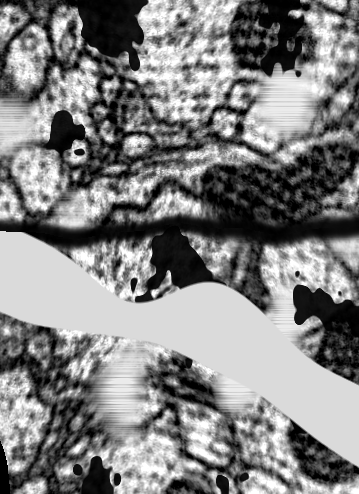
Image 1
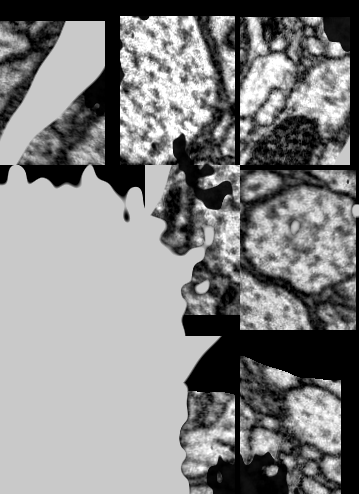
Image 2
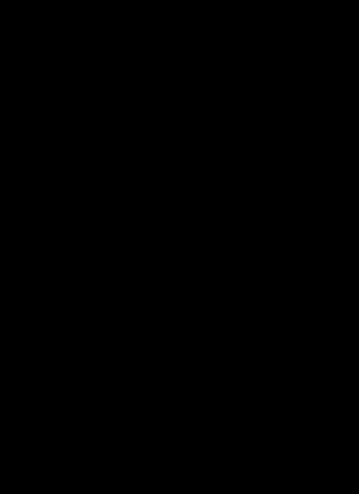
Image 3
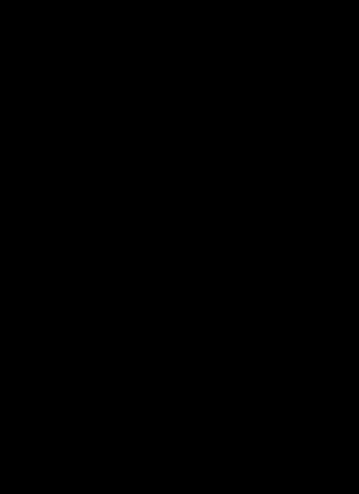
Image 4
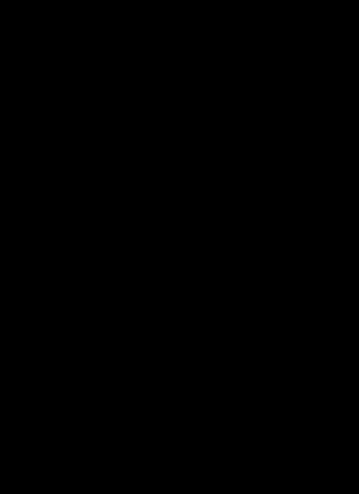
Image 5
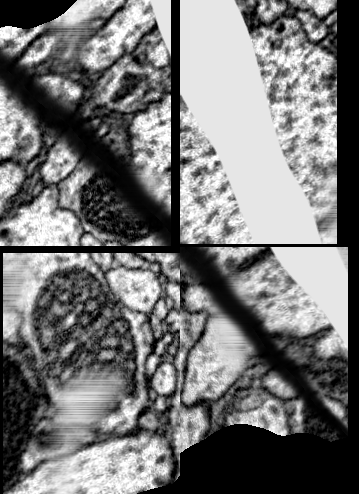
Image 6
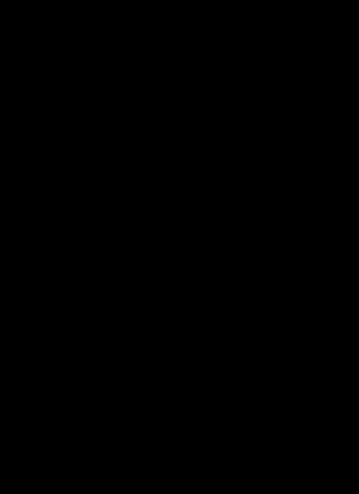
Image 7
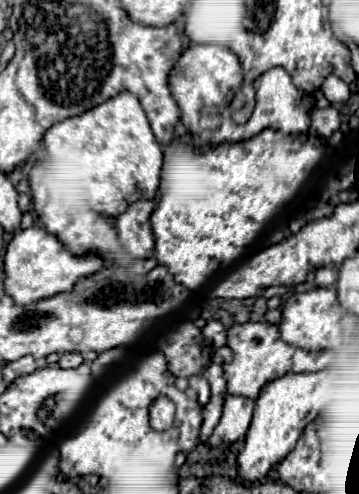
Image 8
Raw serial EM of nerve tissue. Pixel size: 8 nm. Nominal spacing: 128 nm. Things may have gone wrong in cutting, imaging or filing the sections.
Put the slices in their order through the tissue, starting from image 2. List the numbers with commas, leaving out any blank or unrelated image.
2, 6, 8, 1

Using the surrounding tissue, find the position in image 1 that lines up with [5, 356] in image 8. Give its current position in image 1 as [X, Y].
[356, 109]

